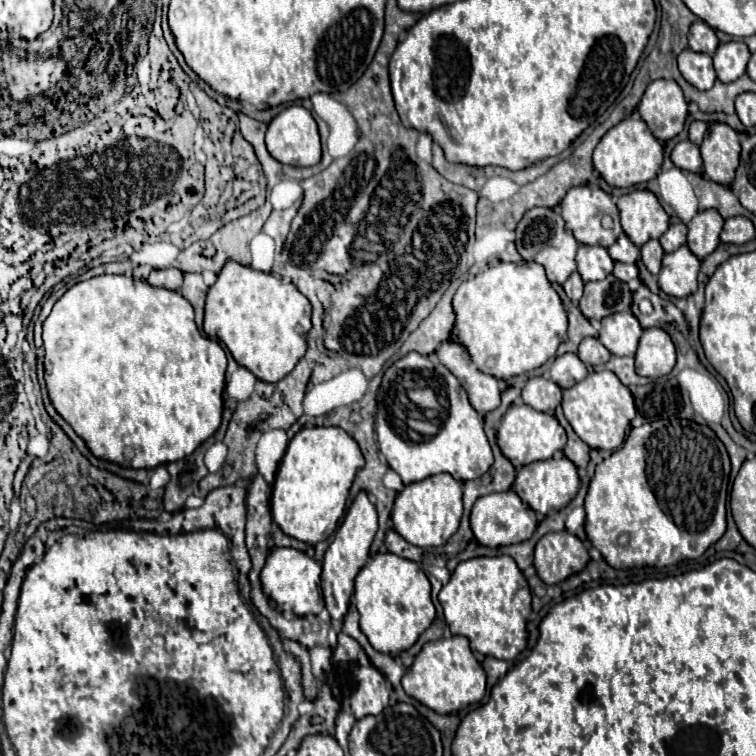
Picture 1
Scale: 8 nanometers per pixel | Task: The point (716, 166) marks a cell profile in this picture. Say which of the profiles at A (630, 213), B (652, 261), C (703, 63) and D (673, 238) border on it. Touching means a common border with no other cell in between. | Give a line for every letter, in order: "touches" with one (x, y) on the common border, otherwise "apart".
A: apart
B: apart
C: apart
D: apart

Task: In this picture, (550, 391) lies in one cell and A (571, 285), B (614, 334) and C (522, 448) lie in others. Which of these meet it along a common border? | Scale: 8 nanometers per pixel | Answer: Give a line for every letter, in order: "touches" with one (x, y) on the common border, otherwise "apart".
A: apart
B: apart
C: touches (536, 409)

